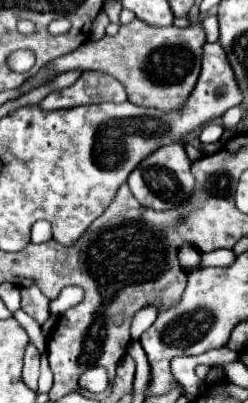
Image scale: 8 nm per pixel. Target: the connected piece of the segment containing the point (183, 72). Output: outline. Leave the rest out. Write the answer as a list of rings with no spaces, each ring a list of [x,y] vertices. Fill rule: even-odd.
[[[134,19],[128,25],[122,25],[114,37],[106,35],[98,41],[86,41],[76,51],[50,61],[40,69],[40,73],[36,73],[36,77],[30,77],[22,85],[20,95],[48,83],[52,77],[60,73],[66,73],[72,69],[80,69],[80,71],[96,69],[116,77],[124,85],[130,103],[154,107],[160,111],[178,111],[180,107],[184,107],[188,95],[192,93],[198,81],[204,43],[206,43],[206,31],[200,23],[180,29],[176,25],[148,27],[144,21]]]

